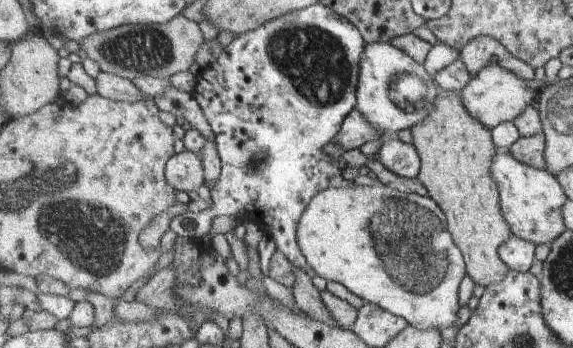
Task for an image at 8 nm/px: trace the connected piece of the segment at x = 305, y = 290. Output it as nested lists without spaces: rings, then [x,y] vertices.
[[[294,266],[294,271],[296,274],[296,283],[293,286],[293,294],[297,308],[303,310],[305,314],[314,320],[327,323],[329,326],[334,326],[335,328],[341,327],[326,307],[322,299],[322,292],[313,284],[312,274],[305,272],[297,266]]]

